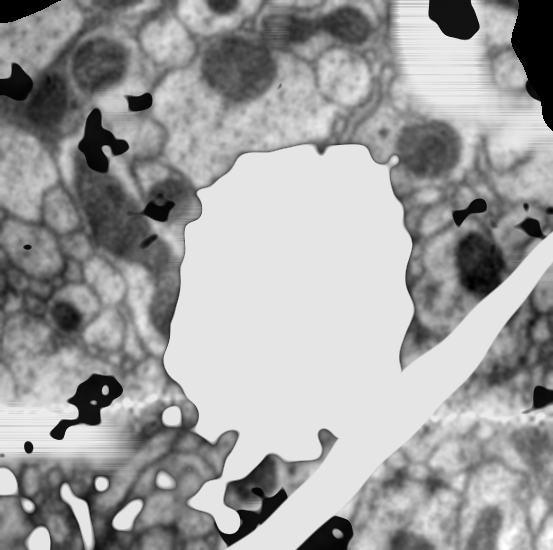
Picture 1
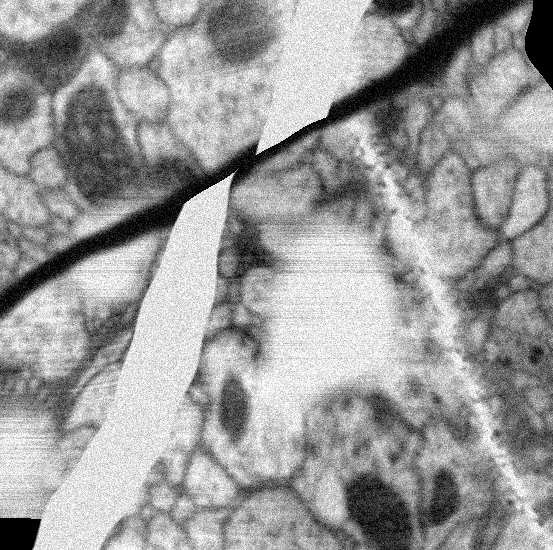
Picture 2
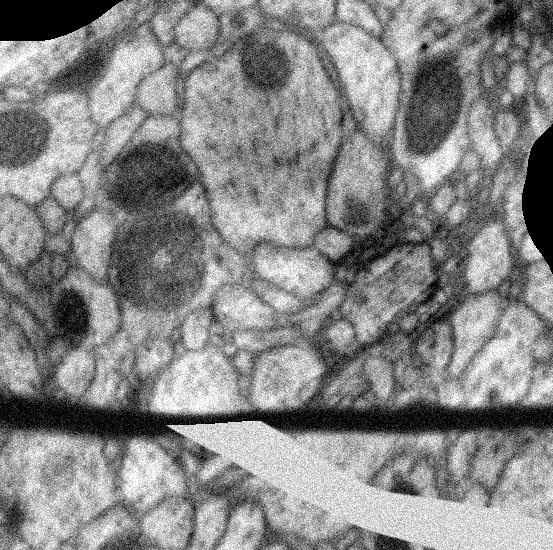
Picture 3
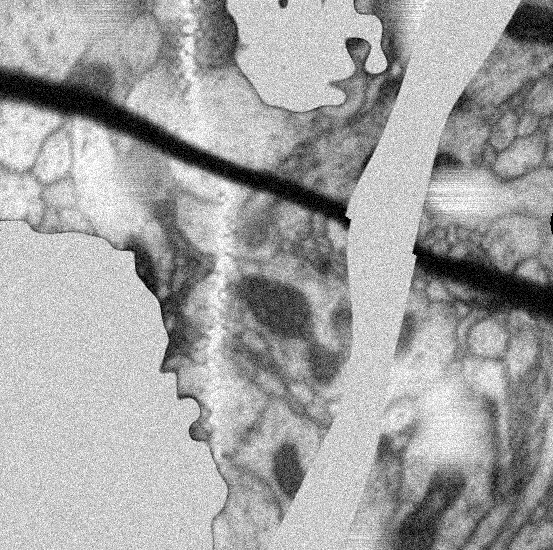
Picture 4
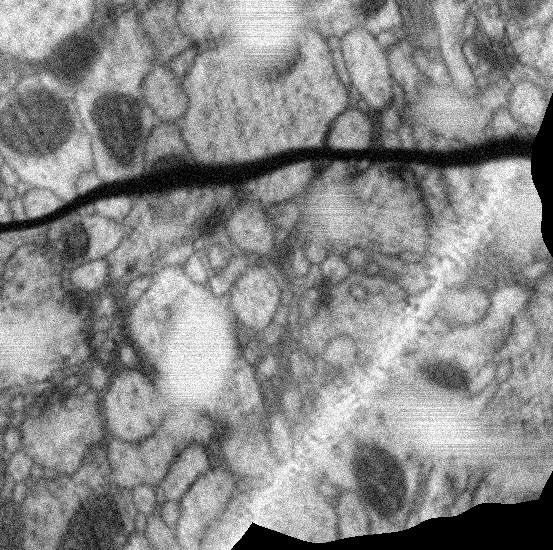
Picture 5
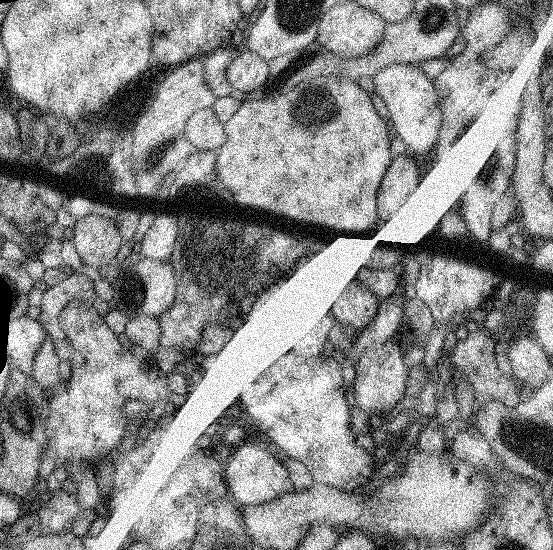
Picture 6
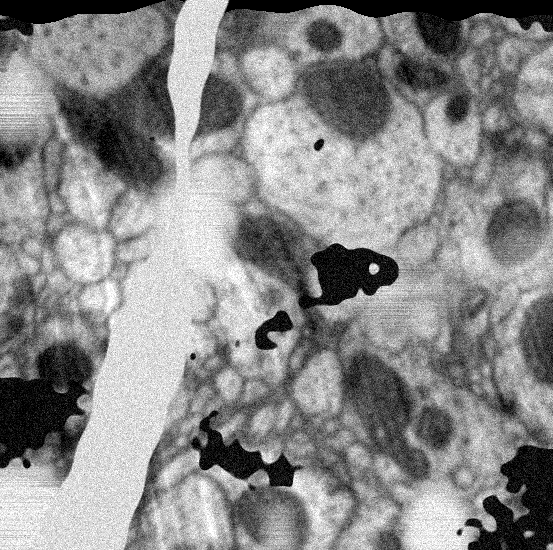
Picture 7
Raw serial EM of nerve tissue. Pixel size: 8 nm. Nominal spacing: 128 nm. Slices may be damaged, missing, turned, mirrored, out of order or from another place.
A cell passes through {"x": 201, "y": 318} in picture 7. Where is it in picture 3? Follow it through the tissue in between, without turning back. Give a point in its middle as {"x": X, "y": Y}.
{"x": 94, "y": 239}

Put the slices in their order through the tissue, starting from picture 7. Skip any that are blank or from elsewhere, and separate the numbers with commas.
7, 4, 1, 2, 5, 6, 3

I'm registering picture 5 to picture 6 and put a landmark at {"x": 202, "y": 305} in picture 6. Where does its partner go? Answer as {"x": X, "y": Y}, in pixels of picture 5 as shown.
{"x": 147, "y": 252}

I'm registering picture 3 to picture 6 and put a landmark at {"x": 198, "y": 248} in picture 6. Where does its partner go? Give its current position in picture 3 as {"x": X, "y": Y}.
{"x": 137, "y": 271}

